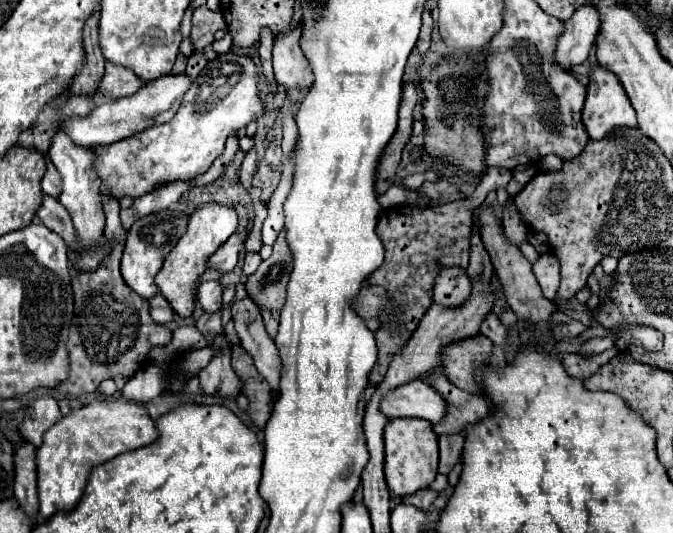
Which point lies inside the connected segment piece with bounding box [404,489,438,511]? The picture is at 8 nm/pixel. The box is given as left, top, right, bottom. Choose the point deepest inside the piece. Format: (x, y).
(423, 499)

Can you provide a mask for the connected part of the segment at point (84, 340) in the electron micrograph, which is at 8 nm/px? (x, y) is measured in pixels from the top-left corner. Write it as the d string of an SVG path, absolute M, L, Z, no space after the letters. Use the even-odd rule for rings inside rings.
M122 243L114 245L110 257L94 273L80 273L72 279L76 317L68 341L70 375L54 389L56 393L70 397L90 395L104 379L114 379L116 375L132 377L138 369L144 367L150 347L168 345L172 339L170 329L152 321L148 313L148 301L128 289L124 283L120 275L122 247Z

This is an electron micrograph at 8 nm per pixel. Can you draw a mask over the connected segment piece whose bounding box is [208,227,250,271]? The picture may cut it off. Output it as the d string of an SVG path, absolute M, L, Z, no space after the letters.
M242 229L238 233L234 233L218 251L216 255L212 255L208 269L222 269L222 271L232 271L238 263L238 253L242 249L242 243L246 241L246 235L250 233L250 229Z

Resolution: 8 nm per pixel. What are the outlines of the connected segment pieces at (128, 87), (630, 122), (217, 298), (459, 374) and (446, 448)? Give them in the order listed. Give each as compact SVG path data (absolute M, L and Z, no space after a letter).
M106 61L106 71L104 77L100 79L98 93L102 93L108 99L120 99L120 97L130 97L142 85L144 81L138 79L130 69Z
M596 65L590 69L590 85L588 85L586 103L582 109L582 123L590 139L600 139L618 127L638 127L636 113L632 109L632 103L628 101L628 95L624 93L624 87L620 85L618 77L608 69L602 69L602 65Z
M204 281L198 287L198 303L206 313L214 313L222 307L222 285L220 281Z
M478 333L474 337L466 337L462 341L446 345L440 351L440 361L450 383L454 383L464 391L478 393L474 371L480 369L482 363L490 361L490 353L492 353L492 341Z
M440 435L440 465L438 473L448 475L452 467L460 461L464 437L462 435Z

